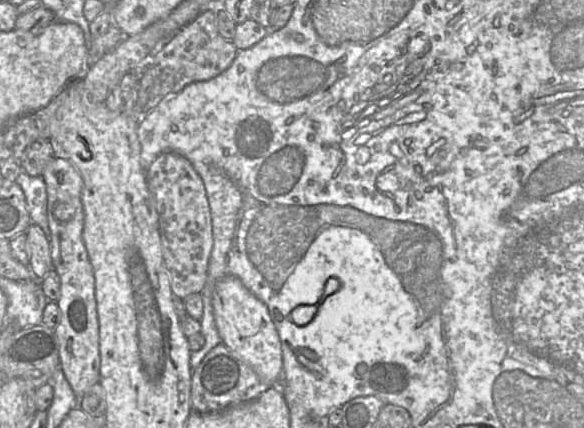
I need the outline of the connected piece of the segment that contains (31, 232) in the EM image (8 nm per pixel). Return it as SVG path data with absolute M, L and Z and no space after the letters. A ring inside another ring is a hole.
M33 223L26 229L25 236L28 266L36 278L41 280L53 270L49 237L44 233L42 228Z

